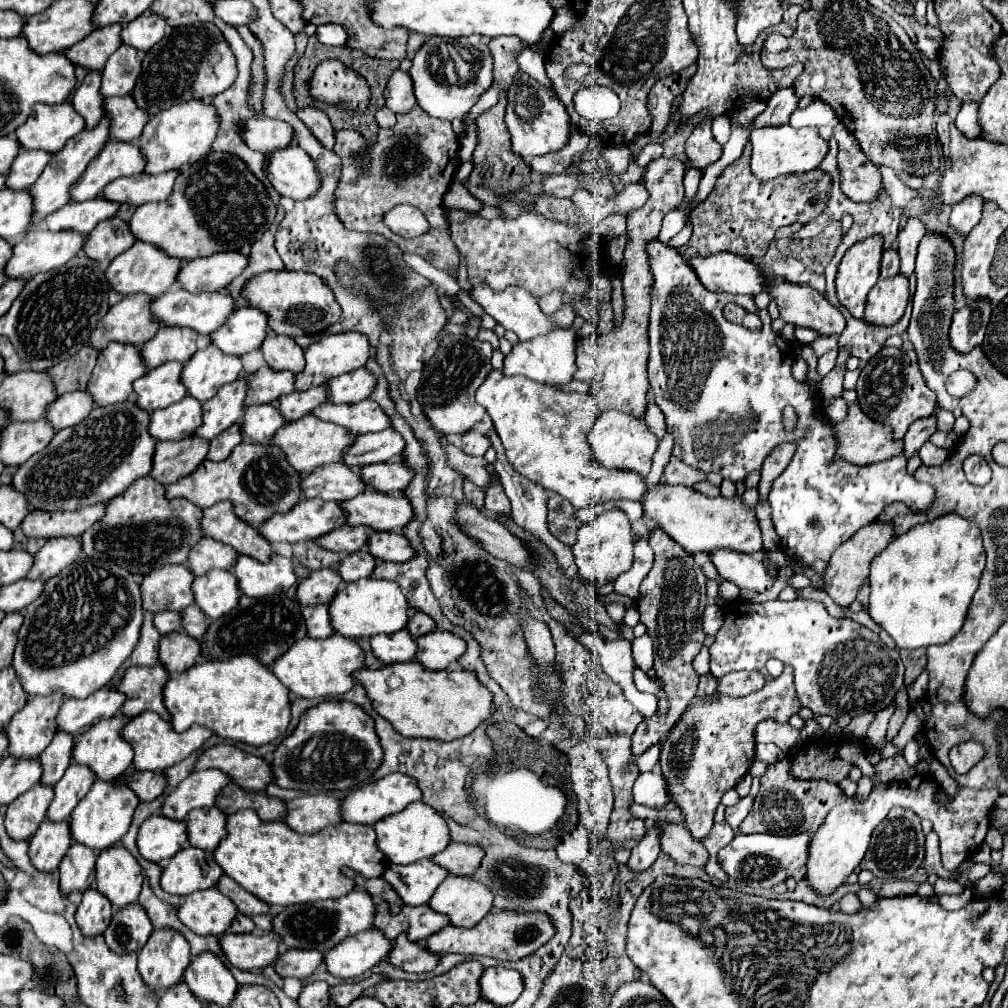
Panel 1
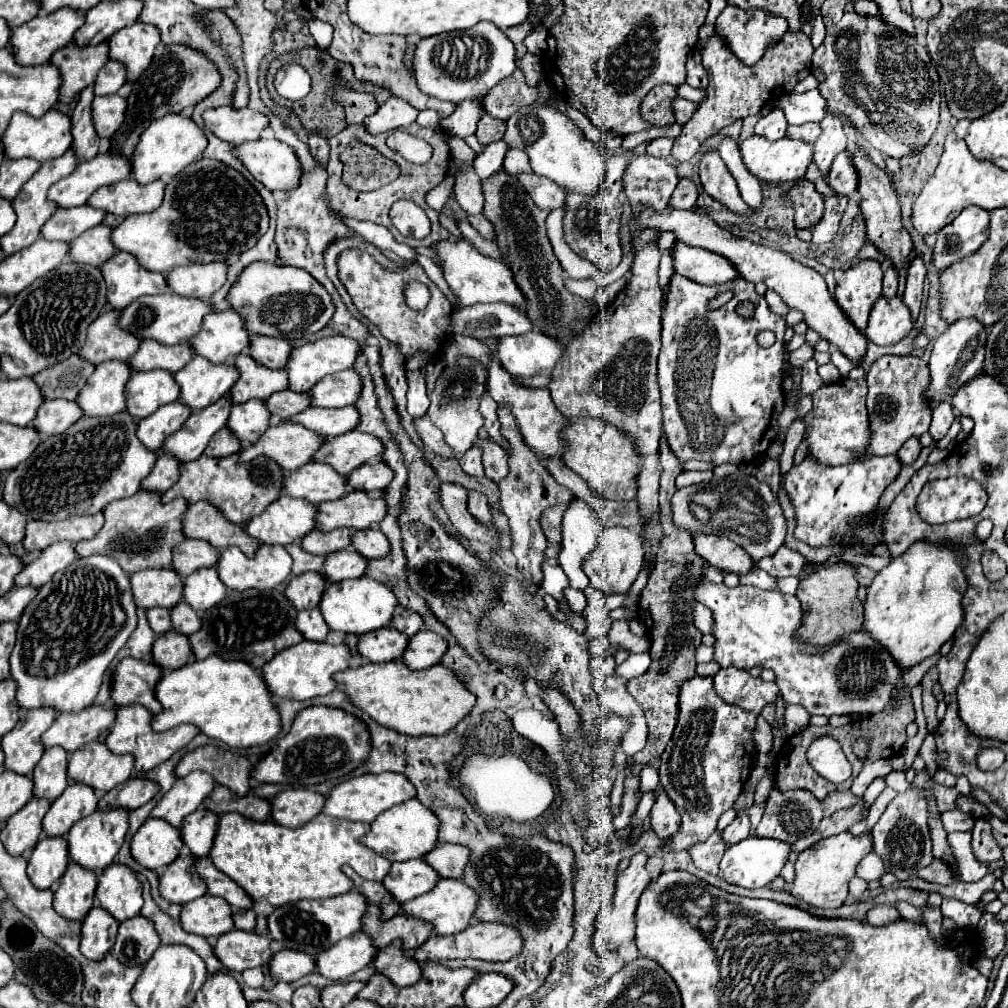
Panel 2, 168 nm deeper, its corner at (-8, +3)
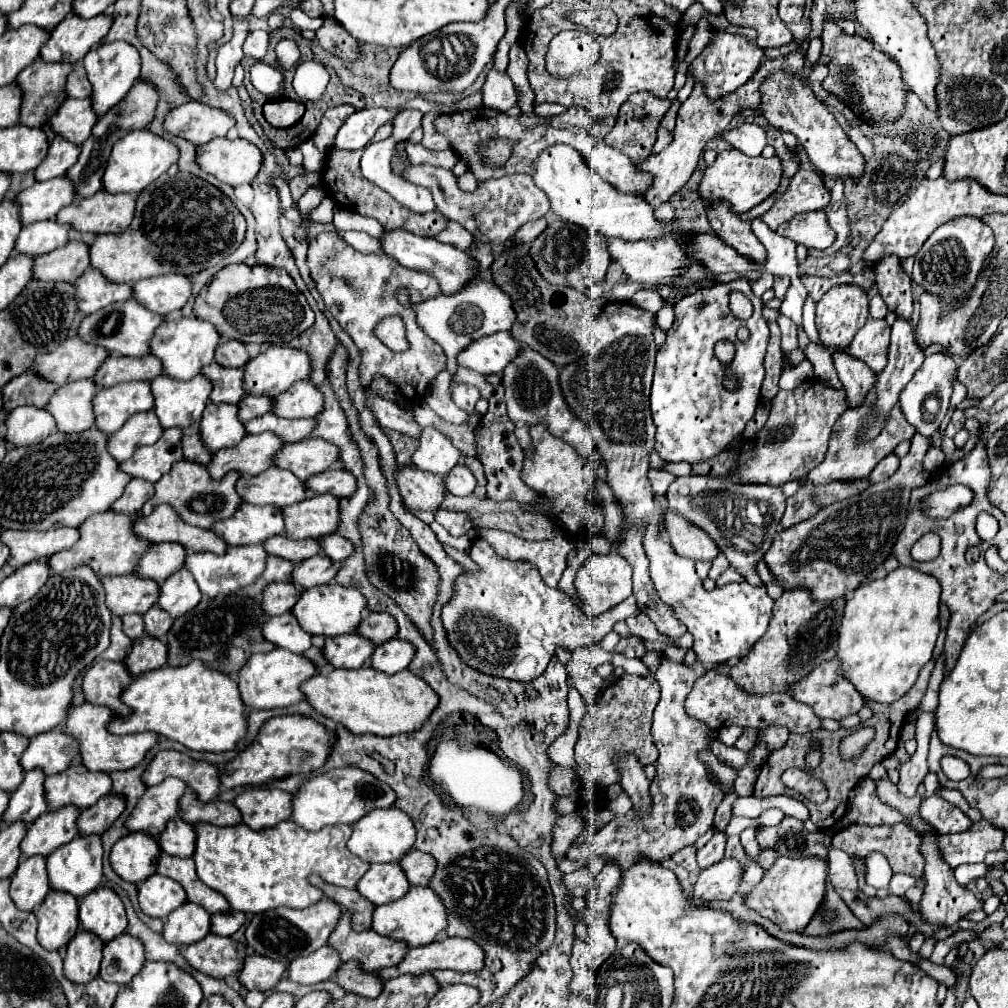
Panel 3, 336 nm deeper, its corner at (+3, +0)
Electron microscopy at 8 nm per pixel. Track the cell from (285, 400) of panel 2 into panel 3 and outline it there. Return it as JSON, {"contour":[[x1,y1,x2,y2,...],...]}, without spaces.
{"contour":[[247,394,247,398,243,398,239,402,239,418,245,424,251,418,259,418,259,416,271,412,271,406,273,406,273,400,271,398,261,398,261,396]]}

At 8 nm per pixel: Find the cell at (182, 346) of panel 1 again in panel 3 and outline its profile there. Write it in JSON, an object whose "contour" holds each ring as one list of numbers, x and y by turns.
{"contour":[[153,354,141,356,141,358,125,358,125,356,113,358,113,356,109,356,101,364,101,368,93,376,93,380,95,380,97,388,109,388,119,382,153,380,159,374,161,374,161,362,157,362,157,358,153,358]]}

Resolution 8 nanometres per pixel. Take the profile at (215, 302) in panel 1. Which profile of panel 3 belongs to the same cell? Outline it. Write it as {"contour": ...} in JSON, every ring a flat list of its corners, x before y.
{"contour":[[129,298,125,302,109,304,103,310,89,314,81,326,79,326,79,336,85,342,105,346,111,354,121,354,121,356,145,356,149,354,149,338,153,338,157,326,165,322,165,316,153,314,151,310,145,310,139,306,135,298]]}

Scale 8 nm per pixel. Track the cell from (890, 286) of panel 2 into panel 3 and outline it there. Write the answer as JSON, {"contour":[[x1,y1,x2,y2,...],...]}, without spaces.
{"contour":[[875,294,875,296,871,298,869,314,871,314,873,318,885,318,885,314,887,314,887,306,885,306,885,302,883,302,883,298,881,298,879,294]]}

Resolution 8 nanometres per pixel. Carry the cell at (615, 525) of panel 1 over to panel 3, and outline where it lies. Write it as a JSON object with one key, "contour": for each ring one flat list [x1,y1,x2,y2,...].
{"contour":[[611,550,609,554,593,554,577,570,575,588,583,602,583,614,589,618,599,616,599,614,611,610,613,606,617,606,621,600,625,600,631,594,631,566,615,550]]}

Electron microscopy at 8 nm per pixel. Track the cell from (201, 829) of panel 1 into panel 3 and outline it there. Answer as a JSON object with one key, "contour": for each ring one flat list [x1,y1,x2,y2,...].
{"contour":[[173,818,167,822,165,832,159,836,161,850,171,856,191,856,193,854,193,826,185,826,181,818]]}

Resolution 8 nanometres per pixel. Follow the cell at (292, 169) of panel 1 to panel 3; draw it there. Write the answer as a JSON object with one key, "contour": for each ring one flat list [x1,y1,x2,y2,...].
{"contour":[[215,138,197,148,201,168,225,184,249,184,263,166,261,150,243,138]]}

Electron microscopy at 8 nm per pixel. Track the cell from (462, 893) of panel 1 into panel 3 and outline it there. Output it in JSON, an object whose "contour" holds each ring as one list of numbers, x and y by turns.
{"contour":[[413,886,403,898,385,906,377,906,373,912,373,930,377,930,383,936,405,940,409,946,423,946,435,942,435,936,439,932,445,932,445,926,445,904,441,904,441,898,437,898,437,894,433,894,433,888,429,886]]}

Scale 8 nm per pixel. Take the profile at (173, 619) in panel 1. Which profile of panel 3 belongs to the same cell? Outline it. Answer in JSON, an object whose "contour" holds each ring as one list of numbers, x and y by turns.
{"contour":[[127,614,123,616,123,632,135,640,145,634,145,622,141,622,139,614]]}

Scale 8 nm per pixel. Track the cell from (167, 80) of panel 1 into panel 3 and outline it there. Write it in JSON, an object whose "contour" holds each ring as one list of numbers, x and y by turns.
{"contour":[[137,80,133,84,133,88,129,90,129,94,117,106,113,106,113,110,109,110,107,114,103,114,97,120,97,126,93,128,91,138,87,138,83,142,83,146,81,146,81,156,77,160,77,166,71,166,67,170,67,176,75,182,77,196,91,196,91,194,101,190,101,174,105,174,105,162,109,158,109,152,111,152,113,144,119,138,123,138,125,134,129,134,131,130,145,128,155,118,157,104,159,104,159,90,157,90,157,86,151,84,151,82]]}

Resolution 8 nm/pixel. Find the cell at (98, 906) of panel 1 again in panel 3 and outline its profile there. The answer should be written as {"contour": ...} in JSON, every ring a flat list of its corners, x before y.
{"contour":[[81,930,67,944,65,976,73,982,89,982,99,974,103,942,97,942,93,934,81,934]]}

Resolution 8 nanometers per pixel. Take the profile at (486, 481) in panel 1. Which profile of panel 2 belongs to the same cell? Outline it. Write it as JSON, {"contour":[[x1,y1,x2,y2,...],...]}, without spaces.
{"contour":[[428,415,414,419,414,427,416,427,416,433,418,433,420,441,424,443,424,449,426,451,438,453,442,457,454,457,452,451,448,451,448,445,444,443,444,437,440,435,438,427,432,425,432,421,428,419]]}

